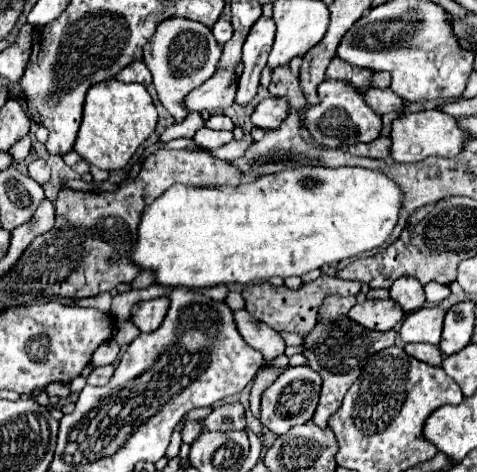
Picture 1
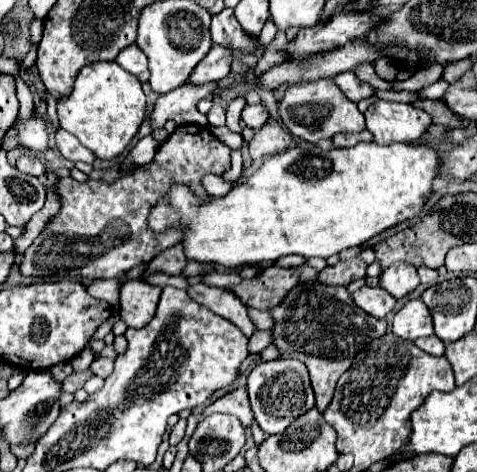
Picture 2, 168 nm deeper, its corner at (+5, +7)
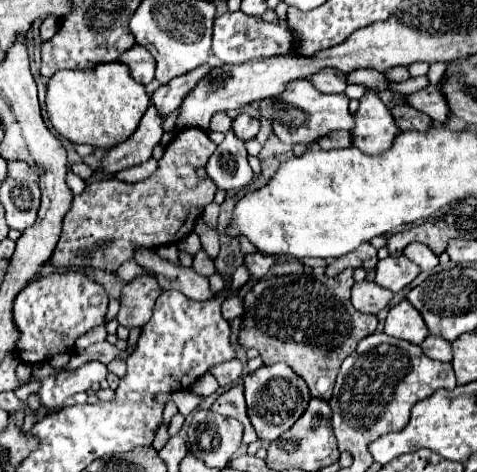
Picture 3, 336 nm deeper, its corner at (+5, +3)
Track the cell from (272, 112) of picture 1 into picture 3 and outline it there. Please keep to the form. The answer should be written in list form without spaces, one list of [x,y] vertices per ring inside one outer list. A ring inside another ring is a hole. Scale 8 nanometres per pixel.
[[[239,113],[239,115],[235,117],[231,129],[233,129],[233,133],[235,133],[239,139],[247,141],[247,139],[253,139],[253,137],[259,133],[259,121],[253,119],[253,117],[247,115],[247,113]]]

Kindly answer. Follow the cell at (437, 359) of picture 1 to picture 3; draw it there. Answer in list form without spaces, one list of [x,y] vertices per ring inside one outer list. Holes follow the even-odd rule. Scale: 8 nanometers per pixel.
[[[429,335],[423,343],[421,349],[427,357],[435,359],[435,361],[451,361],[451,343],[445,341],[443,337],[433,337]]]

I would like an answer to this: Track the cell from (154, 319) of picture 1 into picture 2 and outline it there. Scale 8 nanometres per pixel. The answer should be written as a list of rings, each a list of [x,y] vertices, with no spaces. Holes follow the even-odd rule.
[[[143,279],[125,281],[121,287],[119,315],[127,327],[143,327],[151,321],[161,295],[159,285],[149,285]]]

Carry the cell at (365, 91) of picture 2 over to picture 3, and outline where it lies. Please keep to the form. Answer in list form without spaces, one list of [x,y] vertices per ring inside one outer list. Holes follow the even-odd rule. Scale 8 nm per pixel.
[[[323,69],[323,73],[315,73],[309,81],[323,93],[345,93],[347,87],[347,77],[337,69]]]

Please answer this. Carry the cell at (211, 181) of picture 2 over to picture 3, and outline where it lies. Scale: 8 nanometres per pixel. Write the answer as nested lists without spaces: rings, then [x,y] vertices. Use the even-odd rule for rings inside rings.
[[[213,201],[213,203],[209,203],[207,207],[205,207],[205,211],[203,211],[203,221],[209,225],[209,227],[217,227],[217,217],[219,217],[219,205]]]

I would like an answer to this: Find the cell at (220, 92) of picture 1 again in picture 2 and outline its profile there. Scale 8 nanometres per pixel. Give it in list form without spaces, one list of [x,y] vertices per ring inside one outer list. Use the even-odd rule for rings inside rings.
[[[217,83],[207,85],[181,85],[179,89],[173,89],[171,93],[159,95],[153,111],[149,113],[151,129],[161,129],[167,119],[173,119],[177,125],[195,123],[201,127],[207,127],[207,117],[197,111],[197,103],[201,99],[211,97],[211,93],[217,89]]]

